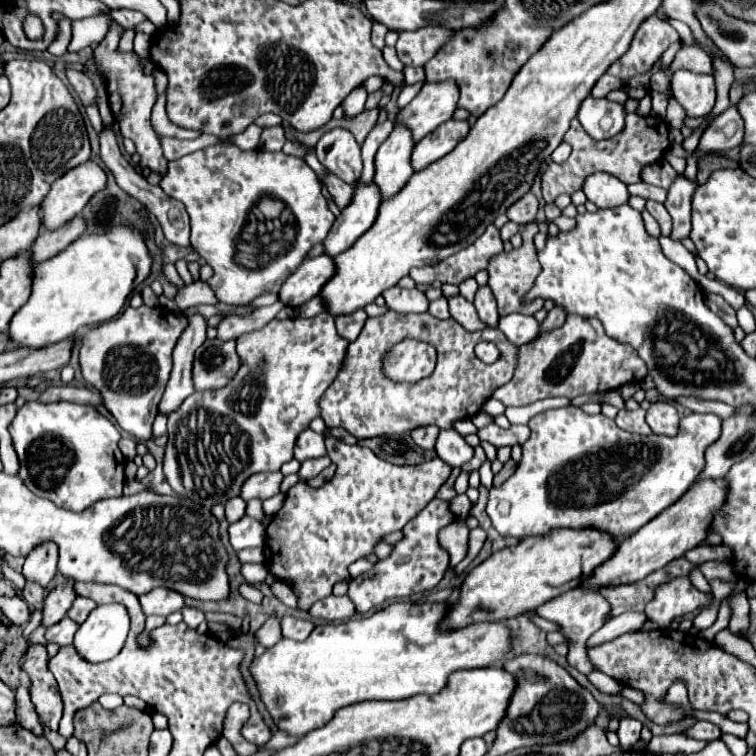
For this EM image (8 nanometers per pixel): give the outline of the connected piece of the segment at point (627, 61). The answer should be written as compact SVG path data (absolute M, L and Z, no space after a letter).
M655 15L645 19L635 31L629 51L609 67L609 73L619 79L629 79L637 73L649 71L675 37L679 35L669 23L657 19Z

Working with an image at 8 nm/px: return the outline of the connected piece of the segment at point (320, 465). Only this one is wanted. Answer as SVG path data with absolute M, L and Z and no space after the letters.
M325 455L325 457L317 457L317 459L307 459L301 463L301 469L299 469L299 477L301 479L313 479L315 475L319 475L327 465L331 463L331 459Z

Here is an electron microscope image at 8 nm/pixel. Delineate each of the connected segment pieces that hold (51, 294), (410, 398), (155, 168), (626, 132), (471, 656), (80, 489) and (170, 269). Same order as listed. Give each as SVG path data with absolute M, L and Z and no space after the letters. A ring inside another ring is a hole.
M119 227L107 235L85 235L47 263L33 269L29 301L13 315L9 339L15 347L43 349L75 335L81 327L113 319L127 295L143 283L151 271L151 255L139 231Z
M387 311L381 317L369 317L365 321L361 335L353 343L349 343L343 365L341 365L335 381L331 383L331 387L323 393L323 397L319 401L321 419L325 421L327 427L343 427L351 435L355 435L357 439L367 439L367 437L377 437L377 435L409 433L409 431L423 427L423 425L437 425L441 429L451 429L457 419L467 419L467 417L473 417L475 413L479 413L483 403L493 395L495 387L501 387L503 383L511 381L515 365L517 365L517 351L519 351L519 347L513 345L499 329L487 327L483 331L469 333L459 323L455 323L455 319L435 319L429 313L407 313L407 315L403 315L403 313ZM403 339L425 341L437 349L437 365L429 377L415 381L415 383L399 383L399 381L393 381L385 375L385 371L383 371L385 353L393 345L401 343ZM481 341L493 341L497 345L501 357L493 365L487 365L487 363L477 359L473 349Z
M109 23L109 31L107 35L99 41L99 45L95 47L95 61L99 65L99 69L103 73L107 73L107 95L109 95L109 105L111 111L115 115L115 121L121 127L121 135L129 137L135 147L137 153L141 157L139 167L141 169L149 169L153 173L159 173L161 177L167 171L169 161L163 157L161 145L159 145L159 135L153 131L151 123L149 123L149 115L151 115L151 107L157 99L155 93L155 85L153 85L153 77L143 75L141 67L137 65L137 55L135 53L127 53L127 55L119 55L119 51L115 51L119 37L123 35L125 29L119 23Z
M629 113L627 115L627 127L607 139L607 141L595 141L591 139L581 123L577 119L571 121L571 127L565 135L565 141L573 147L569 159L561 165L557 163L549 163L547 171L543 173L543 199L547 203L553 203L561 193L575 193L581 189L583 181L587 175L591 173L597 173L597 171L607 171L611 175L615 175L617 179L621 179L625 185L631 185L631 183L639 183L639 171L647 165L647 163L653 163L655 159L661 159L663 153L669 149L669 139L667 139L667 133L669 133L669 127L666 122L661 119L656 125L647 125L647 118L640 117L635 113Z
M457 589L451 593L447 603L391 603L371 617L351 619L337 625L317 625L305 641L283 637L277 645L253 659L249 667L261 701L277 729L293 737L303 737L309 731L323 727L323 723L327 723L337 709L351 703L369 699L407 699L419 693L433 695L441 691L453 671L487 667L501 661L511 651L509 629L503 623L475 623L451 633L439 631L439 621L453 601L457 601Z
M27 401L19 411L13 423L9 425L9 433L13 437L15 451L21 461L19 477L27 483L27 487L55 505L63 509L73 509L73 511L83 511L91 503L105 499L105 497L121 497L123 489L123 479L125 479L125 457L119 449L119 439L121 433L119 429L103 417L95 407L87 405L77 405L77 403L41 403L41 401Z
M173 263L164 264L162 272L163 277L165 277L165 281L169 281L171 285L175 285L177 289L183 289L183 287L185 287L185 283L183 283L183 279L179 277L179 273L177 273Z

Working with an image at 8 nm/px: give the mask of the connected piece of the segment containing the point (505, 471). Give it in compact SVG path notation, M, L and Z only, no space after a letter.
M507 461L507 463L503 465L503 469L501 469L501 471L495 475L495 479L493 479L493 487L503 485L503 481L507 481L507 479L513 475L515 467L517 467L517 463L515 463L515 461Z

